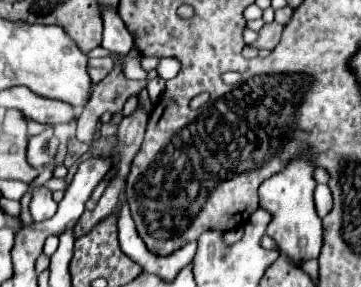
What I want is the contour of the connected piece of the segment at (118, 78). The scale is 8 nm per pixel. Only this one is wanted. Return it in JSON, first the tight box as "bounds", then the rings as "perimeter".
{"bounds":[76,64,142,142],"perimeter":[[[116,64],[114,70],[92,88],[92,96],[88,104],[84,106],[84,112],[78,118],[78,128],[76,128],[76,138],[80,142],[92,142],[100,116],[104,112],[116,114],[124,108],[124,102],[130,96],[138,96],[142,92],[142,82],[140,80],[128,80],[120,66]]]}

